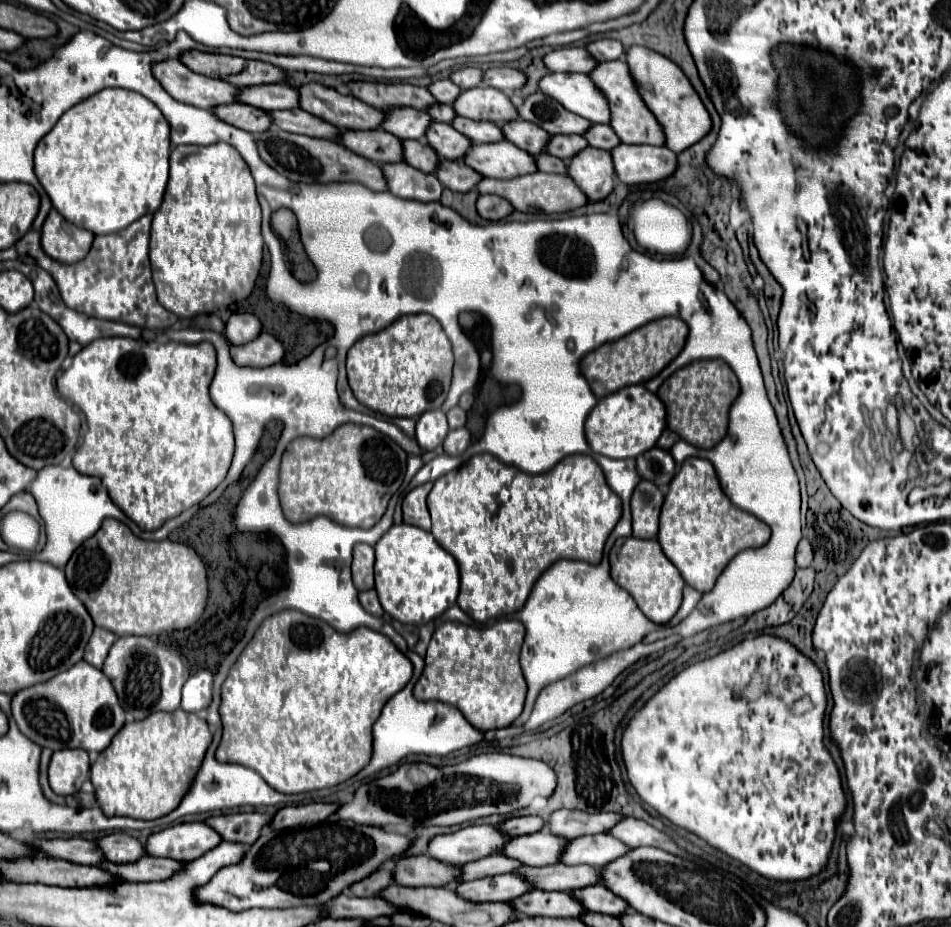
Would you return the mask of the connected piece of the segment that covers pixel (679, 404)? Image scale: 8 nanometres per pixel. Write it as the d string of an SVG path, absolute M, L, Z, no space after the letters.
M705 359L689 363L675 371L657 391L667 409L667 427L687 443L699 449L711 449L727 429L727 411L739 395L739 381L731 367L721 359Z

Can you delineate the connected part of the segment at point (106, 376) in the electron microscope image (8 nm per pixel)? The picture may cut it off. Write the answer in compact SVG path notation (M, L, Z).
M101 337L85 345L75 357L69 369L63 371L63 375L57 379L57 391L61 393L63 399L79 407L85 417L87 417L87 433L83 437L83 443L77 447L73 455L73 467L83 473L83 475L95 475L103 481L109 497L113 503L143 531L155 531L159 529L167 519L177 517L181 511L197 505L201 499L205 499L227 475L227 469L231 465L233 457L233 429L229 417L219 411L213 401L209 399L209 383L215 373L215 349L211 343L197 343L197 345L185 345L177 341L167 341L167 343L157 343L157 341L143 341L143 339L131 339L131 337Z

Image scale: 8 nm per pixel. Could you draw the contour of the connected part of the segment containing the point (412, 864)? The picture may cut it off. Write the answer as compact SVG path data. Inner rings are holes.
M427 855L401 857L393 869L393 881L405 887L425 887L425 885L451 885L459 877L459 867L443 865Z

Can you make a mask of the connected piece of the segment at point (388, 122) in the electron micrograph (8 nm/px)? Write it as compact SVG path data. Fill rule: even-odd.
M395 107L385 111L381 129L397 135L399 139L423 139L429 123L431 117L425 111L413 107Z

